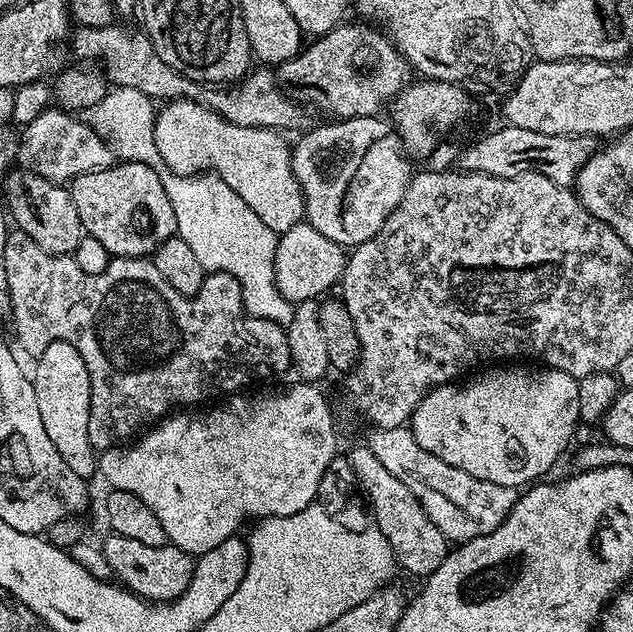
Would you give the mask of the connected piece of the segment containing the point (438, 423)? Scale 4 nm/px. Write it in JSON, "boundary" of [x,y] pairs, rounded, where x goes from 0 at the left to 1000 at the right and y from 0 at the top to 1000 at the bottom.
{"boundary":[[[807,574],[803,578],[807,578],[803,584],[782,584],[788,581],[776,581],[771,582],[776,584],[771,590],[763,590],[758,597],[746,595],[742,600],[738,600],[746,600],[746,603],[733,601],[730,606],[708,606],[703,609],[694,609],[687,616],[679,616],[679,619],[676,619],[665,631],[665,638],[659,638],[659,644],[649,652],[646,677],[651,688],[659,695],[659,701],[665,701],[665,707],[671,707],[671,714],[690,720],[690,726],[697,726],[716,739],[728,739],[728,745],[741,745],[741,752],[747,752],[754,758],[766,758],[773,764],[826,771],[834,764],[845,764],[853,758],[863,756],[866,753],[863,748],[882,733],[883,722],[894,714],[896,703],[900,701],[902,690],[908,685],[908,672],[913,674],[916,671],[915,604],[910,598],[899,595],[899,592],[885,584],[872,584],[869,581],[831,584],[831,581],[826,579],[831,576],[826,574]]]}

